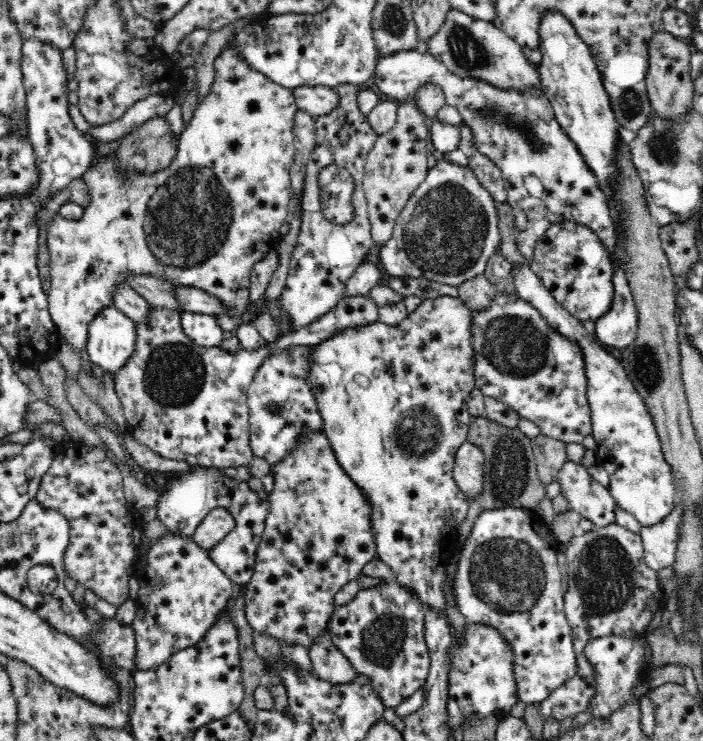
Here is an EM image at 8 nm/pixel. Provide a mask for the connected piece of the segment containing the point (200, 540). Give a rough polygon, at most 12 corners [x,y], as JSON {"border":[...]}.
{"border":[[212,509],[193,539],[208,554],[234,528],[232,515]]}

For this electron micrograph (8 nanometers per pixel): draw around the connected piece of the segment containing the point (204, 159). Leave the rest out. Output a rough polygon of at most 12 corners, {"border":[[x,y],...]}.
{"border":[[224,48],[164,170],[46,228],[84,350],[123,273],[251,320],[292,198],[293,90]]}

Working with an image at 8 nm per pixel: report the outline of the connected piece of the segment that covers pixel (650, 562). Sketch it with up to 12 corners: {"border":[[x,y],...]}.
{"border":[[682,503],[662,522],[644,526],[645,563],[656,572],[674,564]]}

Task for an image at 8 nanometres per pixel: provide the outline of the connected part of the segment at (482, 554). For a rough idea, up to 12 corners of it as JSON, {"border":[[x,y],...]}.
{"border":[[485,510],[452,594],[509,642],[519,700],[578,670],[558,541],[534,510]]}

